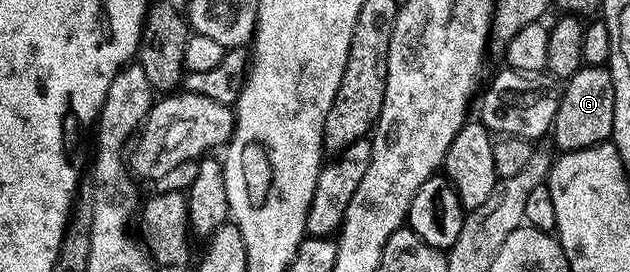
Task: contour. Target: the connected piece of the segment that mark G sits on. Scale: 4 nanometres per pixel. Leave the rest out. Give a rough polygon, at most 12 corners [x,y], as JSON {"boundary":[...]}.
{"boundary":[[581,66],[562,86],[550,138],[560,152],[611,139],[614,80]]}

